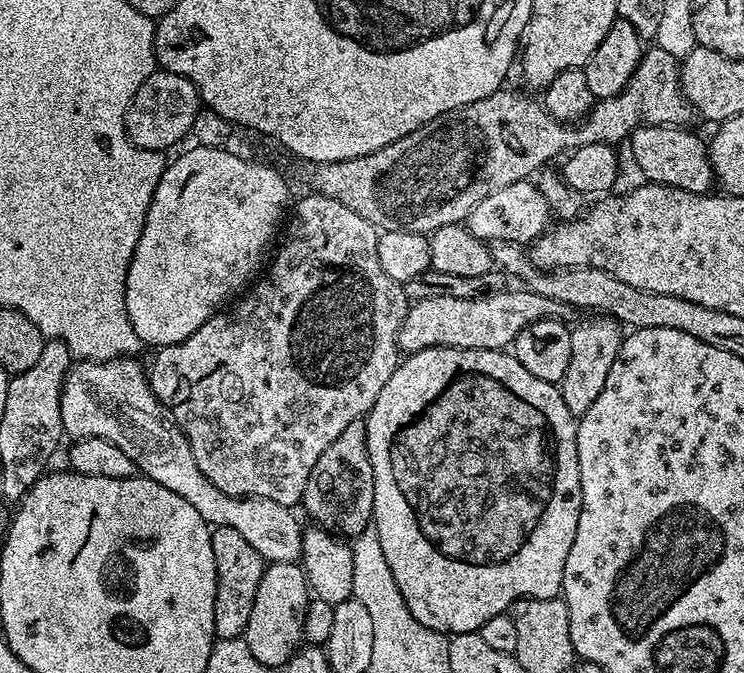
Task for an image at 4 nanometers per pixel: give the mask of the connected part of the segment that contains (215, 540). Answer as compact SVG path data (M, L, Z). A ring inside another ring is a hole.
M212 528L212 545L214 546L214 566L216 567L216 593L214 594L214 630L219 639L243 637L250 621L250 614L255 602L266 562L238 534L238 530L229 528Z

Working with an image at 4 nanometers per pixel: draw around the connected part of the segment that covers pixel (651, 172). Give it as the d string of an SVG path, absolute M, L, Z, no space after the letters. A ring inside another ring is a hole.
M644 124L634 129L630 137L632 156L640 167L645 181L674 186L678 190L708 194L713 191L712 163L708 157L708 144L700 141L684 126L671 124Z

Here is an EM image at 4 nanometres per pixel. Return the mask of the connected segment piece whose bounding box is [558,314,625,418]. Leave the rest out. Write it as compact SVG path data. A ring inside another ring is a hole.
M592 314L587 318L589 320L572 328L570 362L558 385L562 402L566 402L566 410L577 418L584 416L586 410L594 406L598 394L602 394L602 386L606 386L606 378L610 375L610 366L614 366L614 358L618 358L618 350L625 337L620 321L613 316Z

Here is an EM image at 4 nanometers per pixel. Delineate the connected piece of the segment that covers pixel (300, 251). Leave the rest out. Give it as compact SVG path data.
M315 194L304 195L308 196L302 197L297 204L295 201L291 209L286 231L283 233L284 241L282 241L282 236L279 241L280 249L278 249L279 244L275 249L277 252L272 265L270 265L271 260L267 265L268 273L266 273L266 268L263 275L251 285L247 294L241 295L227 310L217 312L205 324L198 326L198 330L194 330L190 338L159 349L155 353L152 368L150 364L148 372L148 385L152 387L152 392L158 398L160 405L164 407L164 411L186 434L190 442L190 450L194 452L194 462L198 464L198 470L202 470L206 479L212 482L218 490L222 490L222 494L270 498L270 502L278 502L287 508L299 505L303 501L310 470L314 470L314 462L322 458L326 446L330 446L330 442L334 442L334 438L338 438L338 434L342 434L346 426L367 417L378 394L382 394L382 386L390 382L390 374L394 374L396 365L402 359L398 341L400 327L406 318L410 303L404 293L404 285L394 282L390 274L386 274L386 270L382 270L382 266L378 263L377 228L370 222L366 222L362 214L354 214L350 206L342 206L342 202L334 198Z

